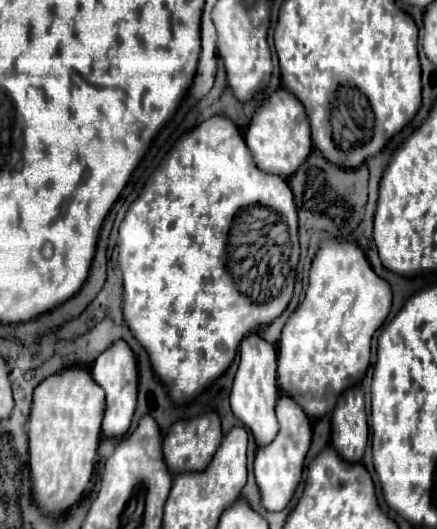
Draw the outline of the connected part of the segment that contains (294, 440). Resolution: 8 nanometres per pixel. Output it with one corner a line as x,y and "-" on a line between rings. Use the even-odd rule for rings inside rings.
289,396
279,398
277,420
281,426
277,438
271,444
259,448
257,456
255,456
255,480
257,480
259,492
261,492
261,504
269,512
279,512
291,502
291,498
301,482
305,454
311,444
311,422
305,416
305,412
301,410
301,406
297,406
297,402
293,402

